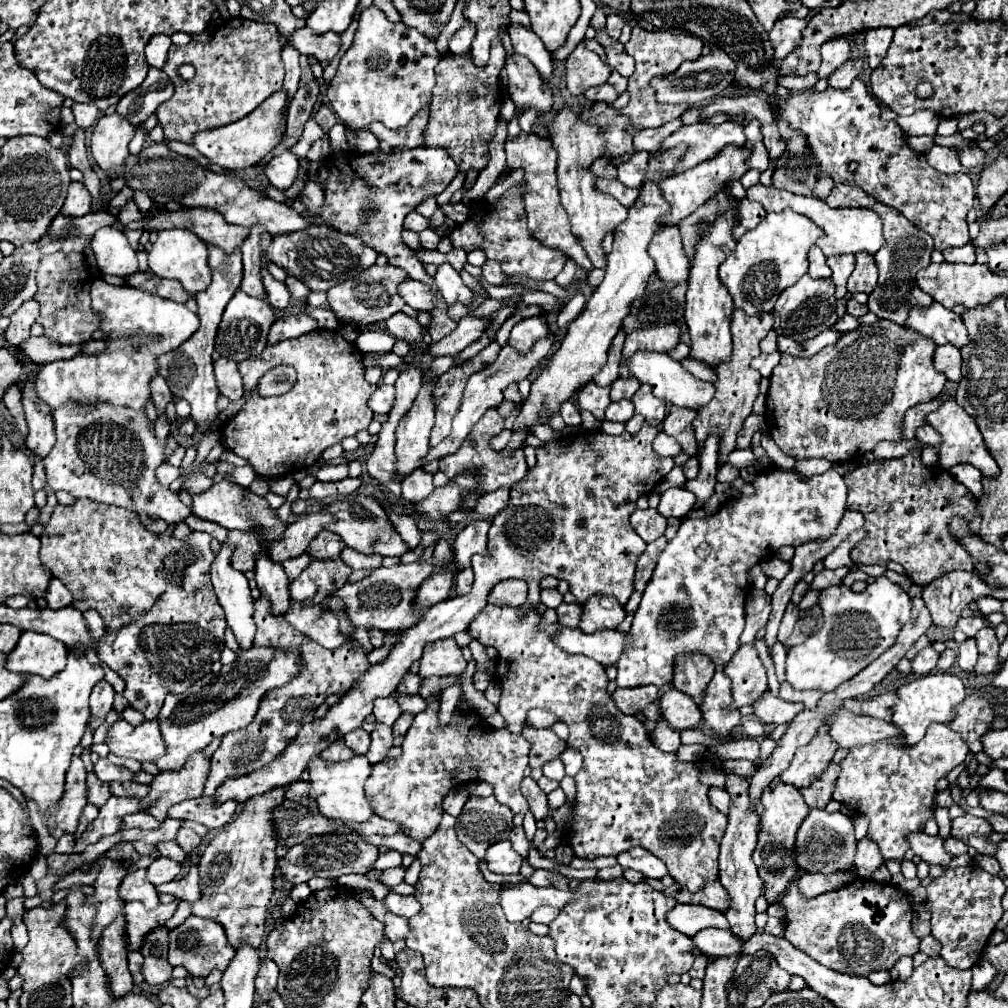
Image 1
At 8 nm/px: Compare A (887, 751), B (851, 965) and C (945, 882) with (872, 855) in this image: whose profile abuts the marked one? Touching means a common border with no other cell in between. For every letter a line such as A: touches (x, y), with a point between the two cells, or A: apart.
A: touches (878, 847)
B: touches (863, 878)
C: apart

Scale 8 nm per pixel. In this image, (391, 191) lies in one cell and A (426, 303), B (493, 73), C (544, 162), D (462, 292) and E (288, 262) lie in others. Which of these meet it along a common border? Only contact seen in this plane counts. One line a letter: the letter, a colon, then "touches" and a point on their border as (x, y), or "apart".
A: touches (428, 288)
B: touches (447, 153)
C: apart
D: touches (440, 292)
E: touches (350, 234)

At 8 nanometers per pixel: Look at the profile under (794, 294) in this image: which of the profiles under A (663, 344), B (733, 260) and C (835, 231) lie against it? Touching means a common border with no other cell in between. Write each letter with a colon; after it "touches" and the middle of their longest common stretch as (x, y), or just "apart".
A: apart
B: touches (786, 287)
C: apart

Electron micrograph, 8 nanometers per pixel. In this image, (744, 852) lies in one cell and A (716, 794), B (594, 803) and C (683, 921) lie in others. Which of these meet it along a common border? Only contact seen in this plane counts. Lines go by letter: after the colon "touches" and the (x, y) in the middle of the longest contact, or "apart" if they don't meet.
A: touches (730, 800)
B: touches (719, 847)
C: touches (727, 920)

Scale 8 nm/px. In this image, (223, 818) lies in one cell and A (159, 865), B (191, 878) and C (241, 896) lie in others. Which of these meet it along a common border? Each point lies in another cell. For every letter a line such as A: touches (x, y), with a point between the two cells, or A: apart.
A: apart
B: apart
C: touches (227, 822)

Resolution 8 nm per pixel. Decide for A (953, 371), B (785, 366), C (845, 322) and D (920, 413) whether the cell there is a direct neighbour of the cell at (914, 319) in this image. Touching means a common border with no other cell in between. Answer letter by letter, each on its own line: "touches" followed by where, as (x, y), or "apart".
A: touches (949, 343)
B: touches (920, 334)
C: apart
D: apart

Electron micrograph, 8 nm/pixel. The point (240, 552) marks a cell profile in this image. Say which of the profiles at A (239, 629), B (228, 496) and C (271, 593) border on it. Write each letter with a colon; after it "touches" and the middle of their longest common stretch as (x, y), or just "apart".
A: touches (230, 561)
B: touches (248, 532)
C: touches (256, 560)

